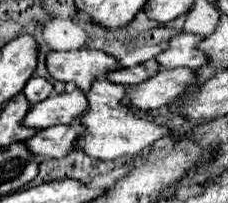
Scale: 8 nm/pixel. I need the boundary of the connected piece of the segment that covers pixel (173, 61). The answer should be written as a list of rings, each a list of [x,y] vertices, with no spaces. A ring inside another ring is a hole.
[[[187,32],[175,34],[169,40],[167,48],[155,56],[155,60],[161,64],[161,68],[185,66],[185,68],[197,70],[199,66],[207,64],[205,54],[195,48],[201,40],[203,40],[203,36],[197,36],[197,34],[187,34]]]

